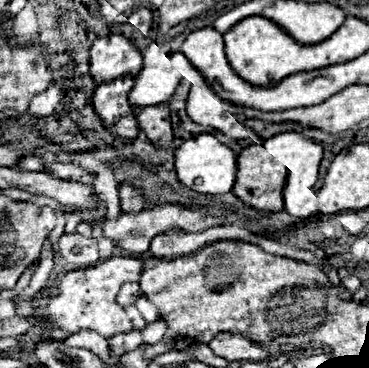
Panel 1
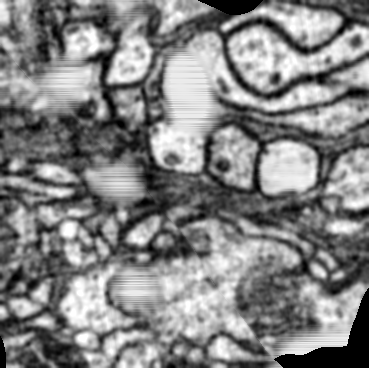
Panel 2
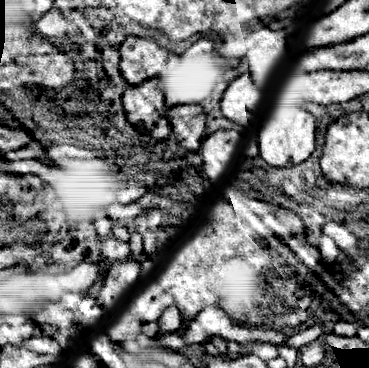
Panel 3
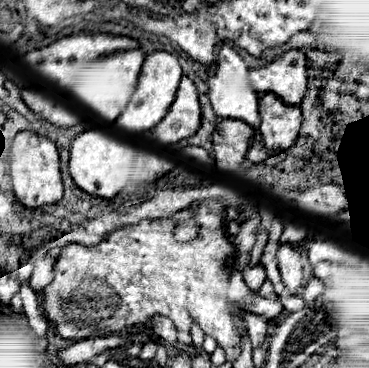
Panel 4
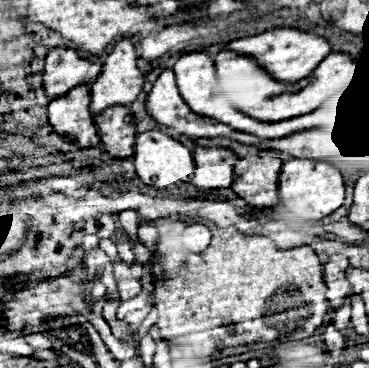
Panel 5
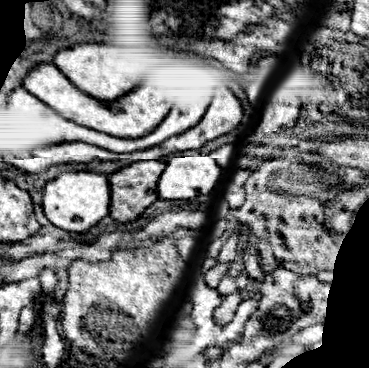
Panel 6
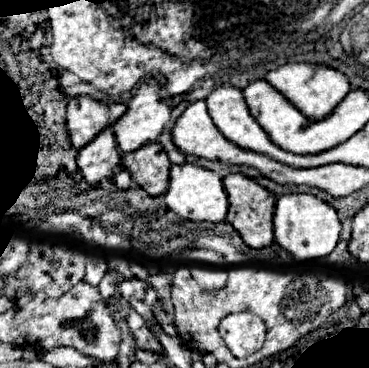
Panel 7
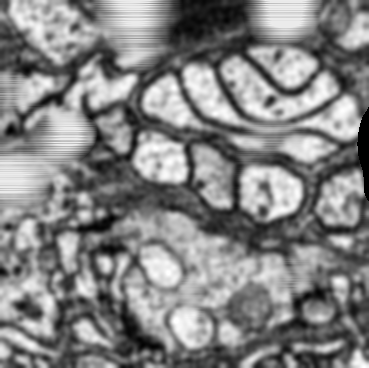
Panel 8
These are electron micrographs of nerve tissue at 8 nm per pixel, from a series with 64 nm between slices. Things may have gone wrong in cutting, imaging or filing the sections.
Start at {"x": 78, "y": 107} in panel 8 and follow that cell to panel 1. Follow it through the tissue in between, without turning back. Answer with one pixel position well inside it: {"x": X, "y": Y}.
{"x": 110, "y": 100}

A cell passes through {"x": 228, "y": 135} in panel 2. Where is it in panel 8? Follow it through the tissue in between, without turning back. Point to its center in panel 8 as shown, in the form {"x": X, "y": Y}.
{"x": 213, "y": 175}

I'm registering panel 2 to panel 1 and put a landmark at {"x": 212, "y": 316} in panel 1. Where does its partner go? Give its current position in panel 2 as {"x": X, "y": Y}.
{"x": 210, "y": 316}

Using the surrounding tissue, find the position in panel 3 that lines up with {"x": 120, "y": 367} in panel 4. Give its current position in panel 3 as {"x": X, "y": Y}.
{"x": 249, "y": 364}

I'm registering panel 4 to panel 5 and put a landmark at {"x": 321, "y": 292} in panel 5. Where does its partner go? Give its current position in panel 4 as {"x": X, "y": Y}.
{"x": 55, "y": 294}

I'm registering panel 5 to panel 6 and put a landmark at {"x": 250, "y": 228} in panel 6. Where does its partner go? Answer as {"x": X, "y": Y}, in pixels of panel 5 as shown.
{"x": 95, "y": 240}

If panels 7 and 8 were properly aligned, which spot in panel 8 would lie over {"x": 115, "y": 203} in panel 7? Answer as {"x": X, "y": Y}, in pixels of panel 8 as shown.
{"x": 83, "y": 155}

